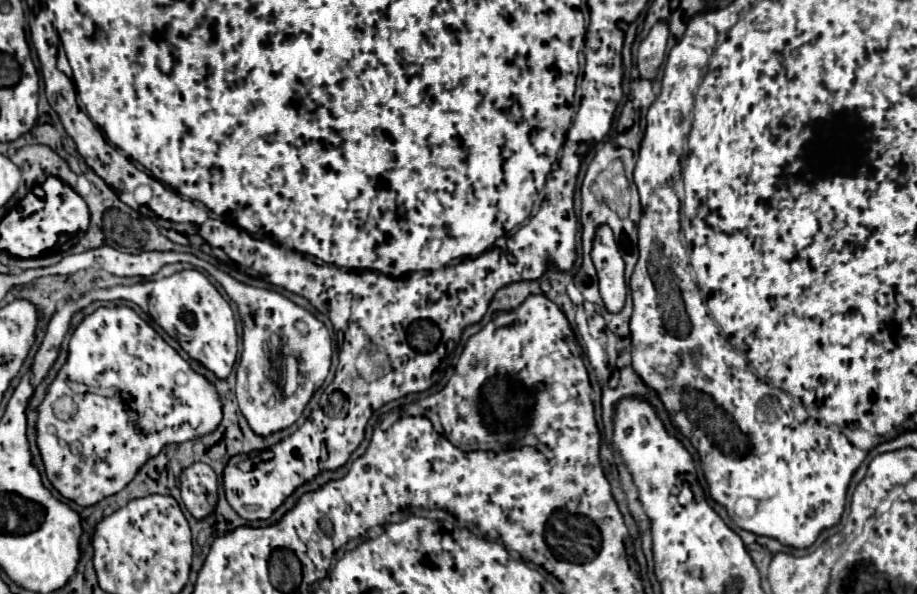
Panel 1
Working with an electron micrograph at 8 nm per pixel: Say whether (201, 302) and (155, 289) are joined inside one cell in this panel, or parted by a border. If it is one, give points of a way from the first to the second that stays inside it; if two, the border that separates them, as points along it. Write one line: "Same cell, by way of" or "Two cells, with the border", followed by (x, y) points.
Same cell, by way of (204, 290)

